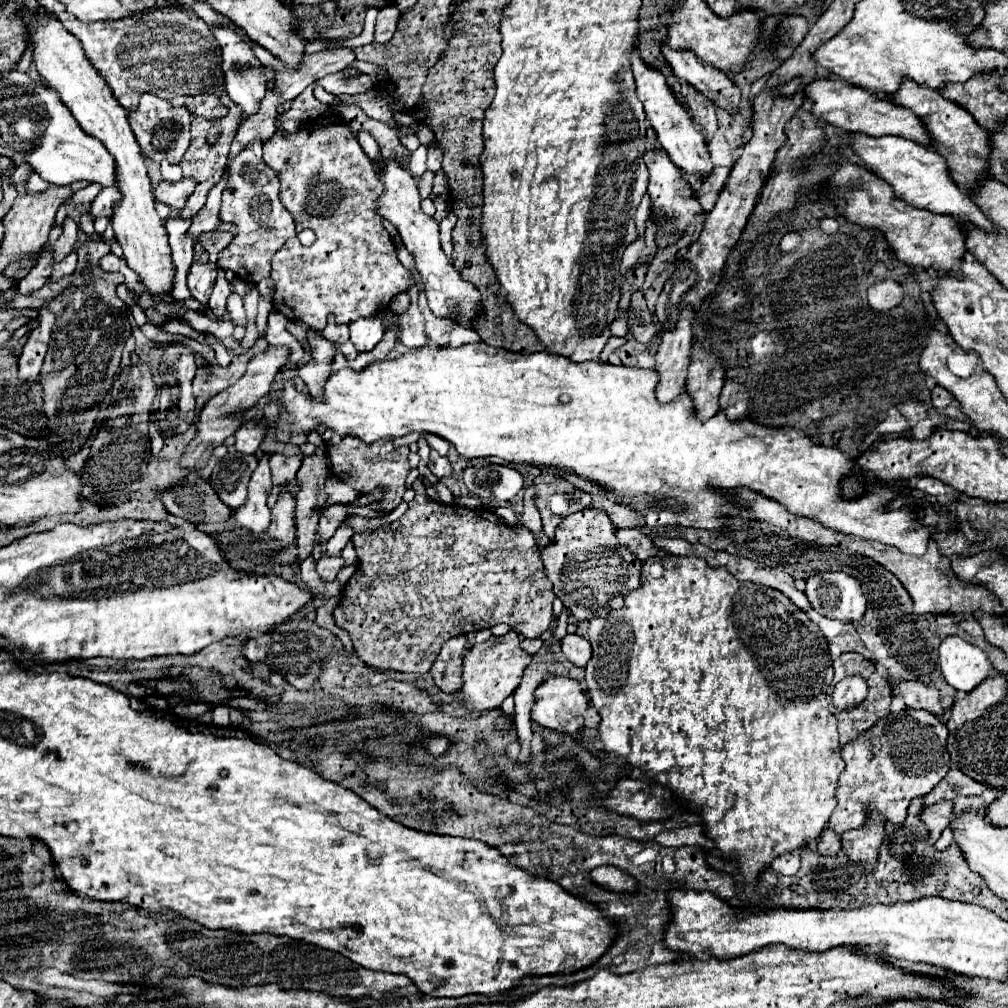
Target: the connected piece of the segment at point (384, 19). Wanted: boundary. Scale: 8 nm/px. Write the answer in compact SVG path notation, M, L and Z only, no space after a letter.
M385 6L379 10L377 24L375 24L375 42L389 42L397 30L397 24L401 20L403 12L395 6Z

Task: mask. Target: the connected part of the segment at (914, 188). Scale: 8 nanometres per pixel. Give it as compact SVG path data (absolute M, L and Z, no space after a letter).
M851 134L853 138L853 150L855 154L887 184L893 186L895 194L917 206L925 208L935 214L951 214L967 224L973 224L985 232L995 232L991 220L981 212L981 208L971 200L967 192L961 192L957 184L949 176L947 162L943 160L941 154L937 154L933 148L921 146L913 140L905 140L899 136L883 136L883 138L871 138L865 134Z

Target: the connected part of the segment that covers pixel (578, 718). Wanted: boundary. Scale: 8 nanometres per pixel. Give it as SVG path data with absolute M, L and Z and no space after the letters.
M551 676L535 690L531 720L555 732L577 734L583 728L585 710L587 696L579 682L565 676Z

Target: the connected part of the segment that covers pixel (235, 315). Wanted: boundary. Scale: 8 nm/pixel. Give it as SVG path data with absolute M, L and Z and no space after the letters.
M239 294L229 296L227 312L229 312L229 320L235 324L233 338L241 344L241 340L245 336L245 328L247 328L247 316L245 316L245 308L243 308L243 298Z

